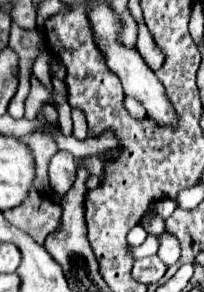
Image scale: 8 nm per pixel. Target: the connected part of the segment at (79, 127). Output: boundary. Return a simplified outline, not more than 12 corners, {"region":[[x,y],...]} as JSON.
{"region":[[73,109],[73,137],[87,137],[83,111]]}

